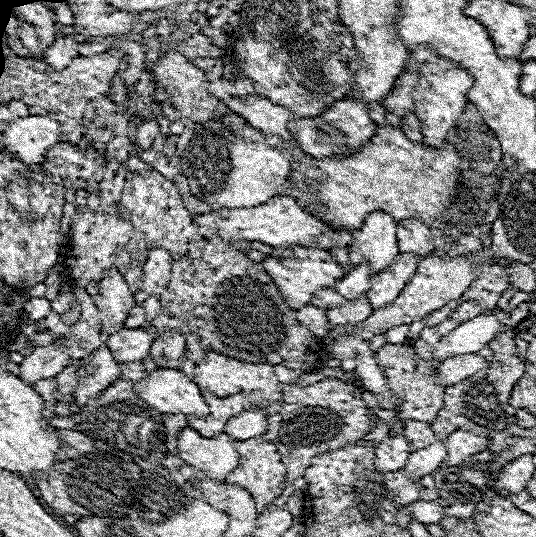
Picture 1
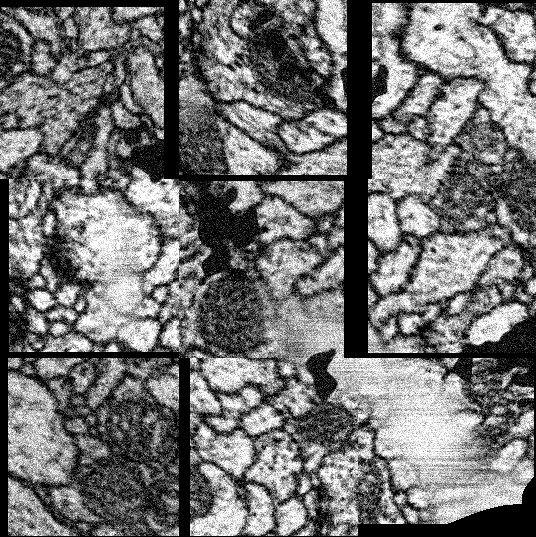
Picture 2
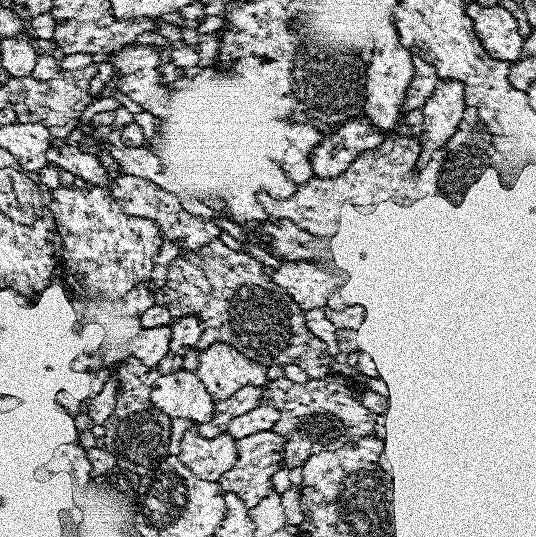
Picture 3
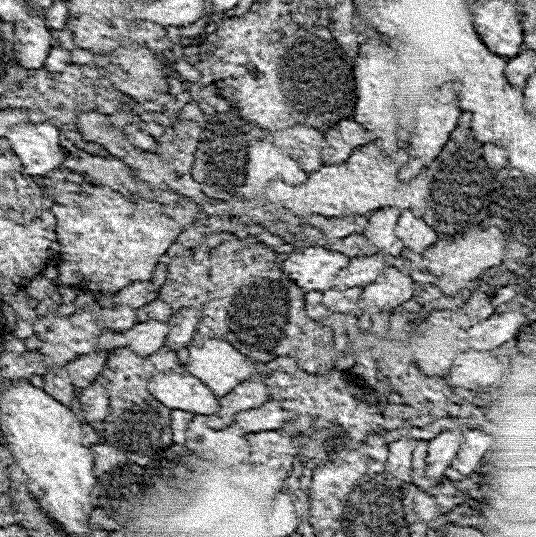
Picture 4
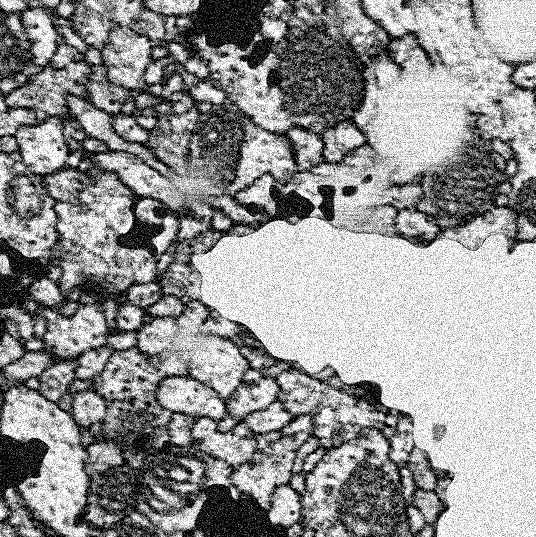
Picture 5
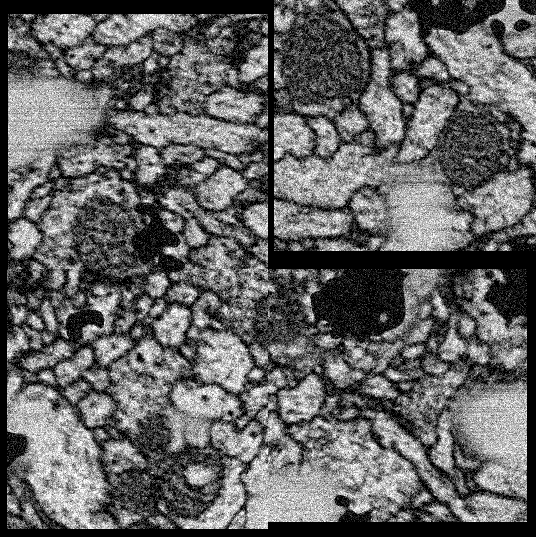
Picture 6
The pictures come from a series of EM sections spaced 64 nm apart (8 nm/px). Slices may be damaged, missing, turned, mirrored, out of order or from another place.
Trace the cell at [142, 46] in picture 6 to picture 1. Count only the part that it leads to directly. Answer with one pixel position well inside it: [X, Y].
[384, 288]

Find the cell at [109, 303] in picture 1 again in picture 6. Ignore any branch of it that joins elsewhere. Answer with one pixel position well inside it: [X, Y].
[156, 285]

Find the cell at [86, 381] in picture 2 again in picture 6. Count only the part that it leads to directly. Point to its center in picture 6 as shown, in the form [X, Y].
[106, 351]

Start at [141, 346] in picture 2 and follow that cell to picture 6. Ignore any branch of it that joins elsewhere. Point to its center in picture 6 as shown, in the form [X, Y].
[171, 328]

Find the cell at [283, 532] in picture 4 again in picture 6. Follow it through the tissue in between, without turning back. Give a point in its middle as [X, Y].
[24, 235]

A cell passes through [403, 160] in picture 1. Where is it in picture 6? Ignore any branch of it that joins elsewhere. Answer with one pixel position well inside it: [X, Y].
[328, 182]

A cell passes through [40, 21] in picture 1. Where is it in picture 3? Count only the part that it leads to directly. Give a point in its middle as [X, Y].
[4, 22]

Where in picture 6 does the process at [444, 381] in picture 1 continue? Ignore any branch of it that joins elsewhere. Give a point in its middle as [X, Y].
[228, 106]

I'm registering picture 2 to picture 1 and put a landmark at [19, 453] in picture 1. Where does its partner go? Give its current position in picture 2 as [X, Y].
[29, 458]

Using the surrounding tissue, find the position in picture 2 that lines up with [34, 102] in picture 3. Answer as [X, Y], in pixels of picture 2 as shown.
[46, 106]

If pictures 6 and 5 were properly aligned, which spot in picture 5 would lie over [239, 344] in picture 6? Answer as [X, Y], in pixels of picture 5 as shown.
[230, 345]

